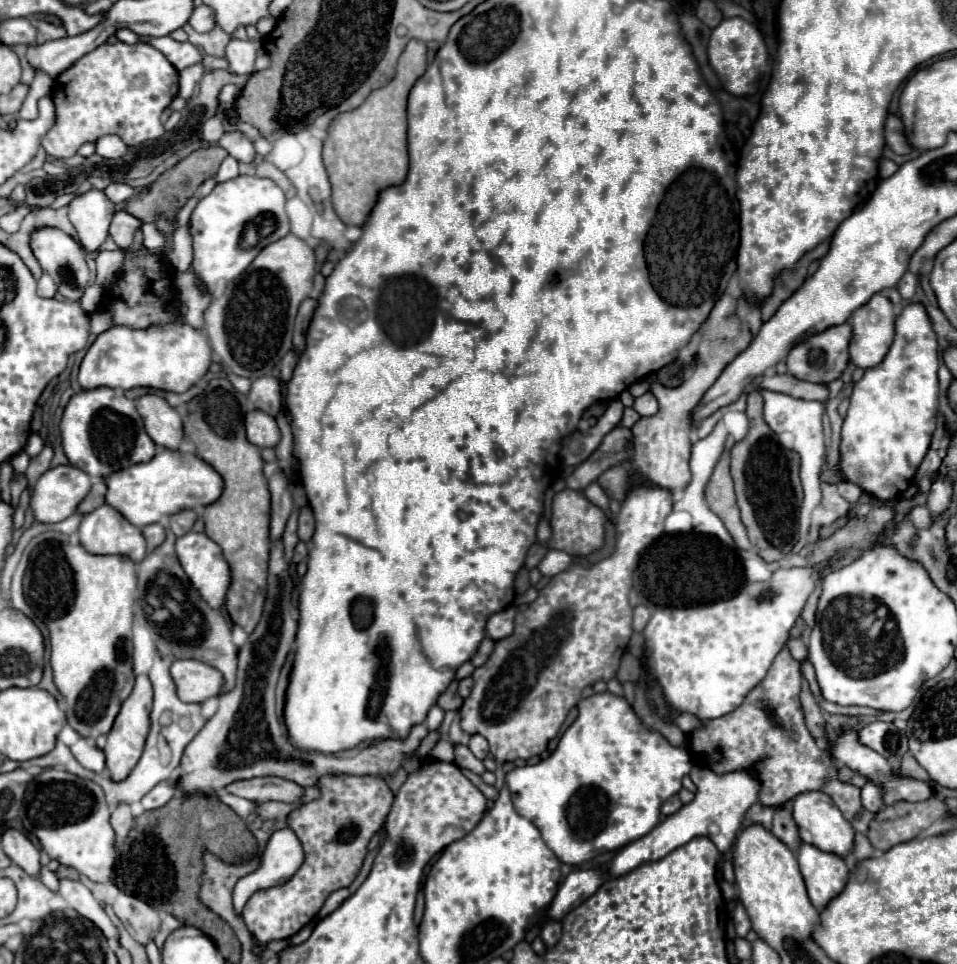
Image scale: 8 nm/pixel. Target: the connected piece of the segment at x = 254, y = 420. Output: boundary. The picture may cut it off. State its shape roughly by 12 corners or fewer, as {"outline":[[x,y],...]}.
{"outline":[[262,410],[246,414],[248,440],[258,448],[280,442],[276,420]]}

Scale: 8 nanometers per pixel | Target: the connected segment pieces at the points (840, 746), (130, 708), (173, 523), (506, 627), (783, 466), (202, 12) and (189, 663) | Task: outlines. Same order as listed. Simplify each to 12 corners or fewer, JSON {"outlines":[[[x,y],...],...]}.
{"outlines":[[[856,732],[834,744],[840,764],[882,790],[886,806],[932,798],[926,782],[894,772]],[[136,676],[104,746],[120,782],[144,752],[152,684]],[[182,510],[172,514],[170,530],[184,536],[192,530],[196,512]],[[516,608],[490,616],[486,632],[492,640],[512,634]],[[748,392],[750,432],[730,472],[742,522],[766,562],[798,542],[800,458]],[[206,4],[192,12],[190,26],[210,32],[216,26],[214,10]],[[198,660],[170,668],[184,702],[220,694],[224,676]]]}

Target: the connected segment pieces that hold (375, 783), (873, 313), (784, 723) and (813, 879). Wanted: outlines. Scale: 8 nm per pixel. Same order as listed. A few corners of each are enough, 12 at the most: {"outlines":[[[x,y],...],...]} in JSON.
{"outlines":[[[324,776],[288,824],[306,852],[254,892],[258,942],[294,936],[354,882],[394,802],[378,776]],[[874,294],[850,318],[850,362],[878,366],[894,342],[892,302]],[[800,662],[764,680],[688,748],[716,774],[754,770],[762,806],[824,790],[844,818],[860,788],[830,774],[804,726]],[[810,844],[796,858],[816,910],[838,896],[850,872],[840,856]]]}

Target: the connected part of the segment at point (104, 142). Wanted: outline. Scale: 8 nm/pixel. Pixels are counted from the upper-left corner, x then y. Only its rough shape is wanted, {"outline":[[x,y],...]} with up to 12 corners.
{"outline":[[102,136],[96,142],[96,154],[120,158],[128,146],[120,136]]}

